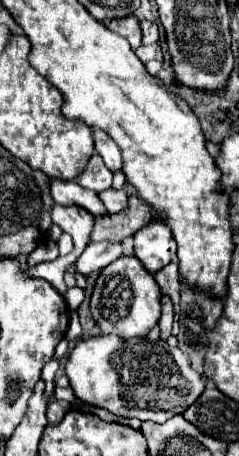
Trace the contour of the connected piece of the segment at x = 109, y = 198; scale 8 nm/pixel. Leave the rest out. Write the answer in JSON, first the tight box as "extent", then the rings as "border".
{"extent":[100,189,128,213],"border":[[[106,189],[100,193],[100,199],[110,213],[116,213],[116,211],[122,211],[124,207],[128,207],[128,191],[124,191],[124,189],[120,189],[120,191]]]}

